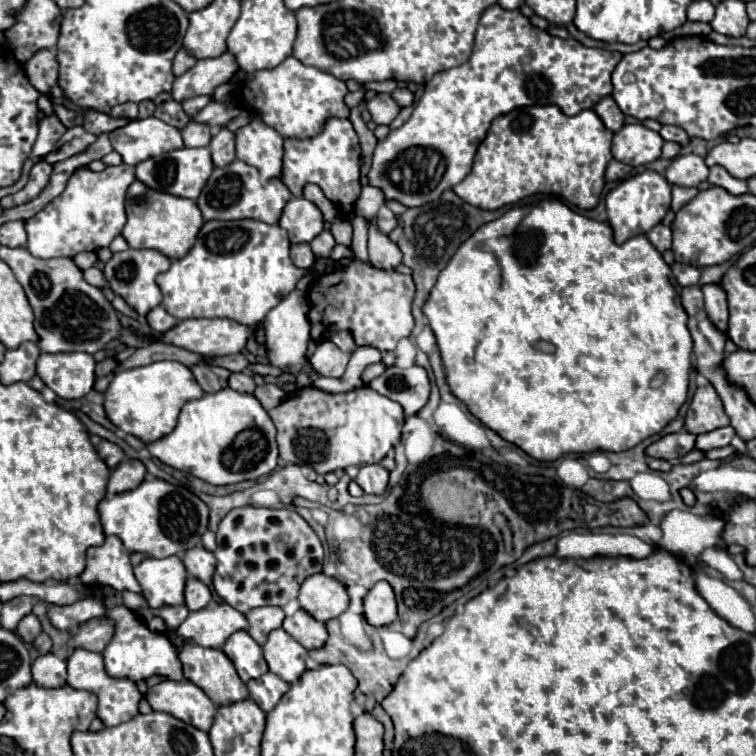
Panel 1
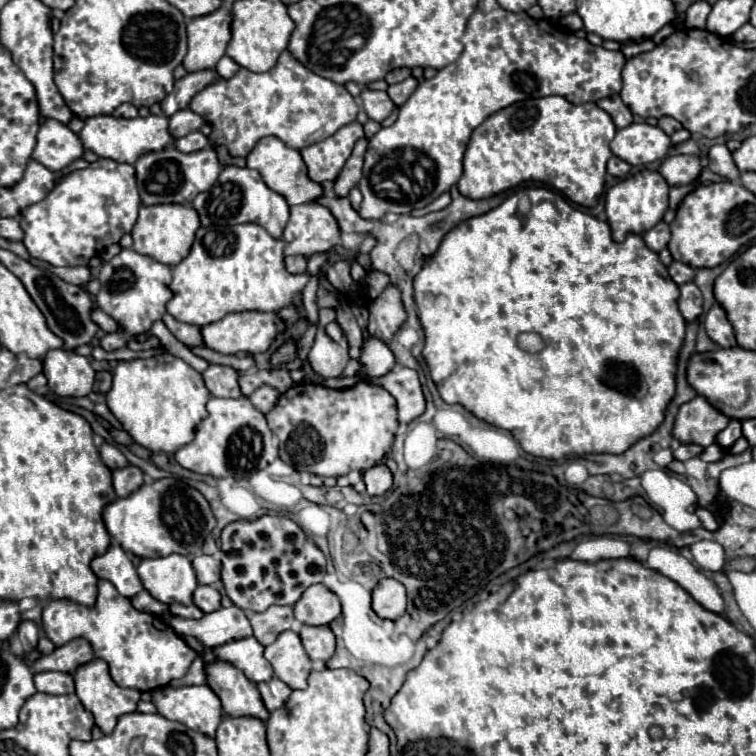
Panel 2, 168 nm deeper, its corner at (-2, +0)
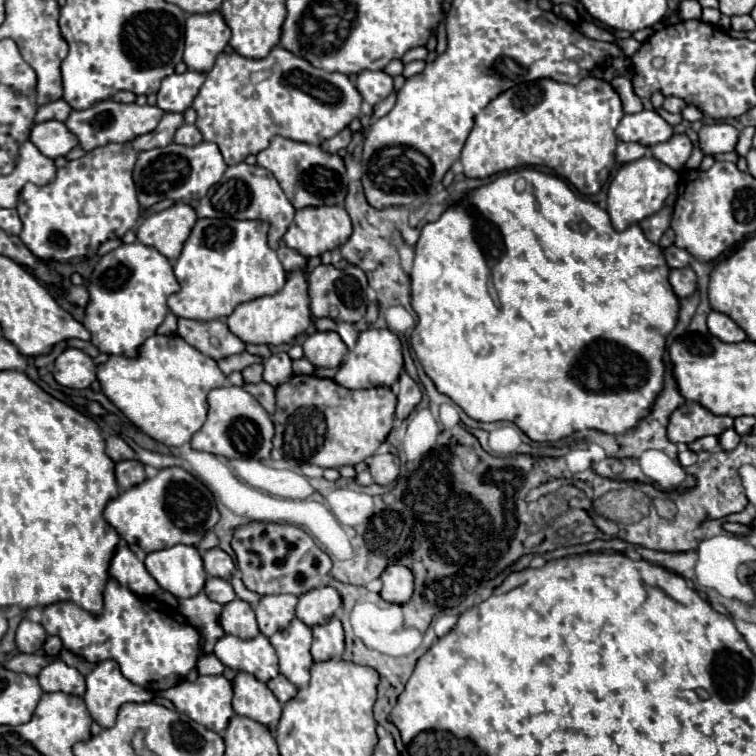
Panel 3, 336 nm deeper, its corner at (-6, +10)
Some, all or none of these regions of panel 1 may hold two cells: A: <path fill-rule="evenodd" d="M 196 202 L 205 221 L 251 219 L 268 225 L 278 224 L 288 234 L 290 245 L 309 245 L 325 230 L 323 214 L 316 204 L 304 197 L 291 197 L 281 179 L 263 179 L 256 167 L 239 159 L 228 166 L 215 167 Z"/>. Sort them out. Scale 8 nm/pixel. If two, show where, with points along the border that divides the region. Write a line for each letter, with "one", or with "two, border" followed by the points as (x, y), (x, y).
A: two, border (291, 197), (283, 206), (277, 221), (278, 223)

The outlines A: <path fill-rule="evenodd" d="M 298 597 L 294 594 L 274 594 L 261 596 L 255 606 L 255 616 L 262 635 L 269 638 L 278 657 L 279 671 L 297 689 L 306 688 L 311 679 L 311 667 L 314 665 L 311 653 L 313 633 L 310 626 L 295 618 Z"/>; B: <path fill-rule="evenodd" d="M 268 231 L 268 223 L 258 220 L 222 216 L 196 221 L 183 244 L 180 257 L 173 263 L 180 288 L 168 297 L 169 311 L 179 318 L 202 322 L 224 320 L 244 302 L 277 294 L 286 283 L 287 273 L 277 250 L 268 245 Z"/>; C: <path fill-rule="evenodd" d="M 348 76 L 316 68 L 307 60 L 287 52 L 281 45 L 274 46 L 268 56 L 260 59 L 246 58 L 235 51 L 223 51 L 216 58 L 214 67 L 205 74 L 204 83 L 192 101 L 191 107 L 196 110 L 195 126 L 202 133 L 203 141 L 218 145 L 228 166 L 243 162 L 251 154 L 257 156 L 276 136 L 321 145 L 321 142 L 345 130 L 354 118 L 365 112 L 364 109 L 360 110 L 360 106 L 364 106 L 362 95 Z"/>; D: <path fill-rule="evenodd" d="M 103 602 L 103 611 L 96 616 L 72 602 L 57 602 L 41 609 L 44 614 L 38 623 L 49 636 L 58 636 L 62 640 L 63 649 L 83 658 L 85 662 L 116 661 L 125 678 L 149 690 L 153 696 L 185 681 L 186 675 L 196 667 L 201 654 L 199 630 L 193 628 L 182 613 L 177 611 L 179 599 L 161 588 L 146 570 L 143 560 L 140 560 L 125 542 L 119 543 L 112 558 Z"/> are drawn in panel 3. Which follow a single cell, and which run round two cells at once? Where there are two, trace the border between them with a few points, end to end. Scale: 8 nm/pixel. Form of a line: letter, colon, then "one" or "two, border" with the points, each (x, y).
A: two, border (294, 616), (283, 628), (276, 631), (269, 638)
B: one
C: one
D: two, border (109, 577), (113, 577), (140, 596), (150, 595), (176, 609)

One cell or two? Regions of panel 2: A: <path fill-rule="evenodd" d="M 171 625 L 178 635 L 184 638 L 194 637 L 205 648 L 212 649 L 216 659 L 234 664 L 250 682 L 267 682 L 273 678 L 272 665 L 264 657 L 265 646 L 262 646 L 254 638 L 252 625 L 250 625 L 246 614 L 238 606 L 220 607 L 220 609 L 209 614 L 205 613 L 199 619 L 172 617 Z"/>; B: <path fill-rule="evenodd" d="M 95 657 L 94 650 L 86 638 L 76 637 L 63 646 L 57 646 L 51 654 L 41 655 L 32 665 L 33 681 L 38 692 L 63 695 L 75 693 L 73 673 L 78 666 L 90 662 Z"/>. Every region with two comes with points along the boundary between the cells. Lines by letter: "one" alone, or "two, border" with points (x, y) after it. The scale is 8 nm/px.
A: two, border (252, 635), (231, 639), (212, 649)
B: two, border (34, 672), (53, 669), (68, 671), (72, 674)

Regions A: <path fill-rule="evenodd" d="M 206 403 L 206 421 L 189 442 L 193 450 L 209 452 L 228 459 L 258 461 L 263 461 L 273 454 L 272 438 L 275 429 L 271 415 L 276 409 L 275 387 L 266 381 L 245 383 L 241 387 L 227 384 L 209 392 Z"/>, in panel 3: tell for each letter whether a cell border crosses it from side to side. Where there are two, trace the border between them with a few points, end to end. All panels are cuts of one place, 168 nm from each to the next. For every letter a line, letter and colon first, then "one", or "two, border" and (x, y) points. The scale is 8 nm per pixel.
A: two, border (241, 387), (256, 400), (270, 415)

